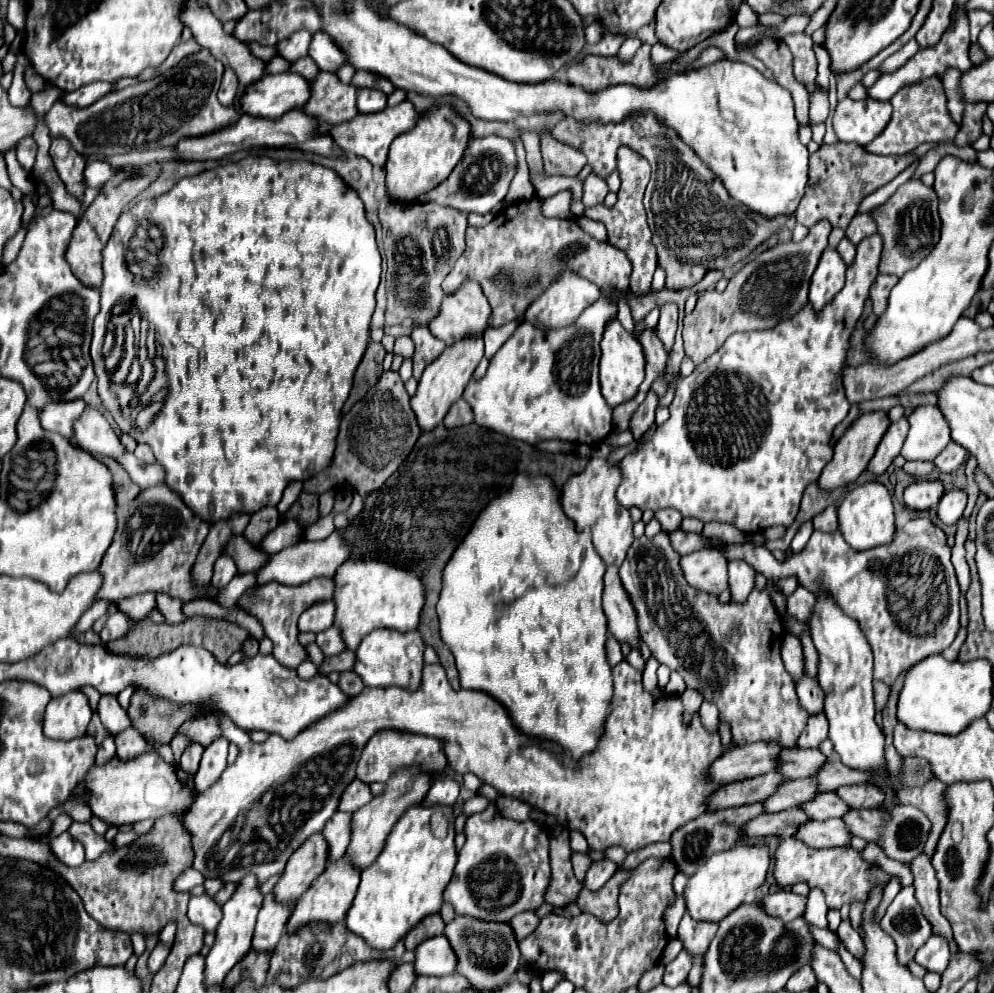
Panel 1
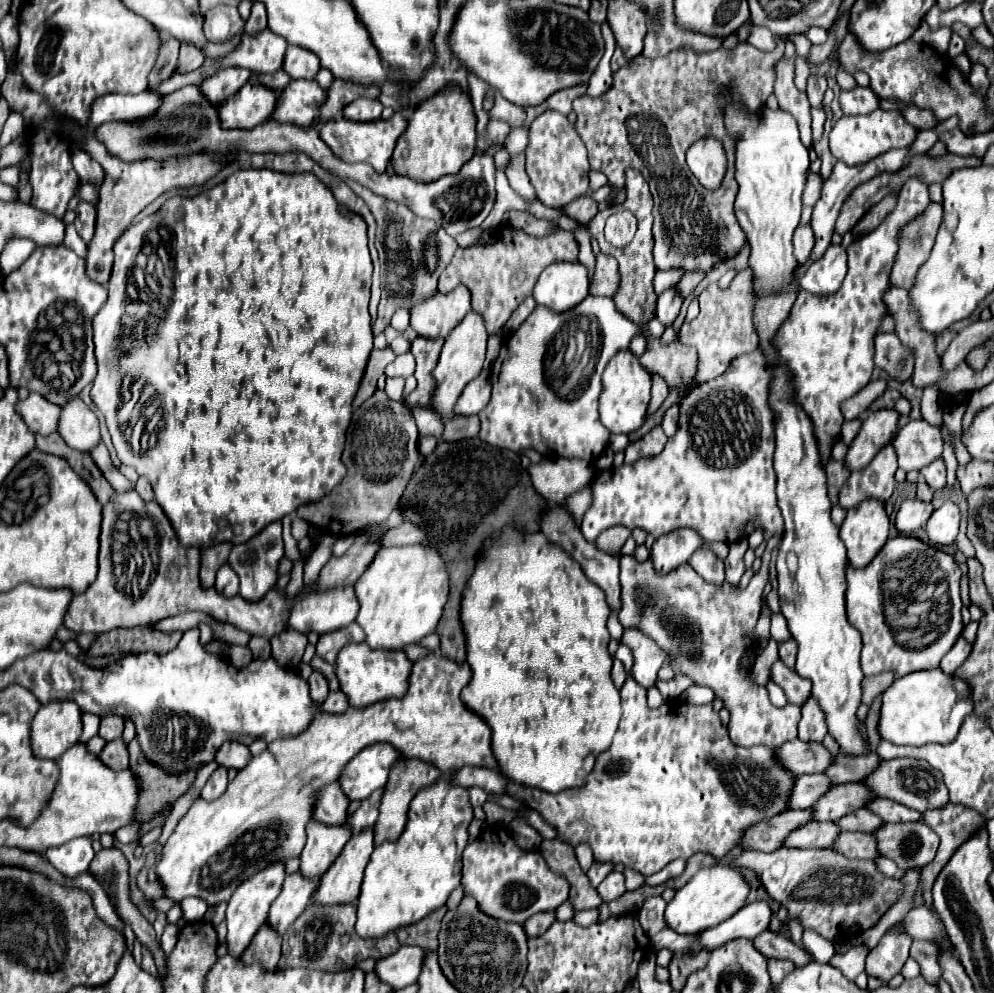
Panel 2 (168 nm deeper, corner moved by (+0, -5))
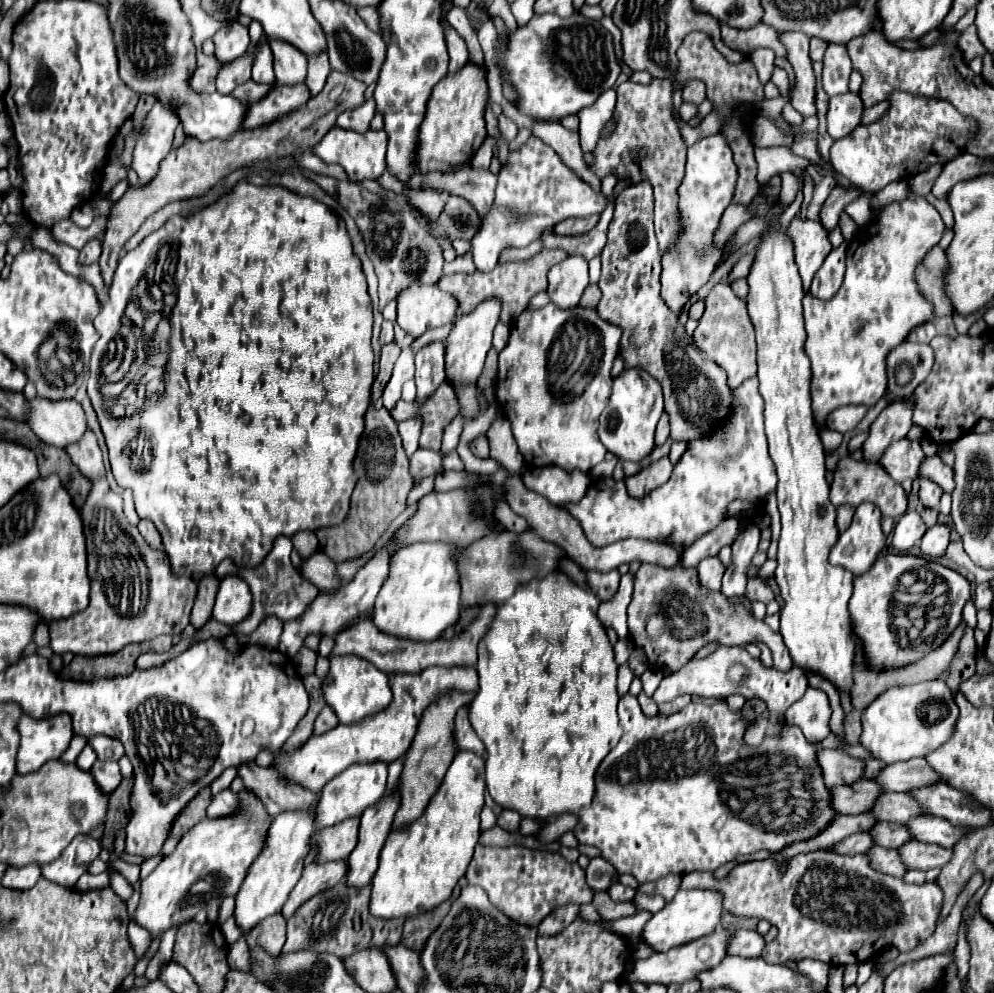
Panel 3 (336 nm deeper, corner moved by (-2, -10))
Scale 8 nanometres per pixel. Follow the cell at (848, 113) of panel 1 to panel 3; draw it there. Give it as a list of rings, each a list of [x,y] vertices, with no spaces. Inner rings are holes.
[[[892,92],[890,112],[878,122],[856,126],[850,136],[836,140],[830,148],[830,164],[834,172],[844,176],[852,186],[878,192],[894,180],[916,176],[930,164],[946,164],[960,156],[974,128],[974,122],[964,120],[946,100]]]

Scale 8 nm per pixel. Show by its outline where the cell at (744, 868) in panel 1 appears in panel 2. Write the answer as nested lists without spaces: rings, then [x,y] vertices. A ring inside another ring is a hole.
[[[720,863],[712,867],[704,867],[680,891],[676,891],[674,899],[666,905],[666,911],[664,911],[666,927],[682,935],[692,935],[708,927],[716,927],[724,919],[730,919],[744,905],[748,893],[750,893],[750,887],[742,879],[738,869],[730,865],[720,865]]]

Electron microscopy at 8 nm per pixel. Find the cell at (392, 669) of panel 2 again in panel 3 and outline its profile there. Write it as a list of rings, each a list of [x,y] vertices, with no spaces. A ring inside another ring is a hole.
[[[334,656],[330,658],[330,672],[322,682],[324,698],[336,712],[342,724],[356,724],[364,718],[376,716],[382,708],[386,708],[392,700],[388,674],[374,668],[374,664],[358,658],[358,656]]]

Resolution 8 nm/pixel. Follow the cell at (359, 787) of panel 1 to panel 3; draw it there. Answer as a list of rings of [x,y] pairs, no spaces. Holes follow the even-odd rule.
[[[250,762],[238,768],[238,776],[244,780],[246,788],[266,804],[270,816],[278,816],[288,810],[304,810],[316,818],[320,796],[300,784],[284,784],[272,768],[260,768],[256,762]]]

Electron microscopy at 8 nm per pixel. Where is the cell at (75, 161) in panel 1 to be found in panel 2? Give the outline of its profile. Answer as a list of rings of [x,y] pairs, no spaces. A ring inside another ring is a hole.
[[[80,203],[76,209],[76,221],[74,227],[78,231],[78,235],[90,243],[94,237],[94,223],[96,223],[96,207],[92,203]]]

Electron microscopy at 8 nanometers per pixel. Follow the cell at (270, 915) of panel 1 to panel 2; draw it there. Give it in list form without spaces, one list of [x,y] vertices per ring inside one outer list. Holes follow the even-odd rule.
[[[300,873],[288,875],[282,893],[270,907],[268,923],[282,935],[296,921],[300,911],[304,911],[316,887],[318,887],[318,879],[306,879]]]

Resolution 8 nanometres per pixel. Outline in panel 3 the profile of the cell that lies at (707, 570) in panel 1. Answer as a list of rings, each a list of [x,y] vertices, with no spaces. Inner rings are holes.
[[[714,556],[714,558],[706,558],[698,564],[698,574],[700,574],[700,582],[702,586],[706,586],[708,590],[720,590],[720,582],[724,576],[724,564]]]

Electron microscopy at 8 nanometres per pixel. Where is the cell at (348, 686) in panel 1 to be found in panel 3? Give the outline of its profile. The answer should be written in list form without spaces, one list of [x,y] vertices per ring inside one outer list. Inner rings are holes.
[[[324,706],[324,708],[322,708],[322,712],[320,712],[320,716],[316,718],[314,734],[328,732],[328,730],[332,730],[332,728],[334,728],[334,726],[338,726],[338,724],[340,724],[340,720],[338,720],[338,716],[334,714],[334,710],[332,710],[330,706]]]

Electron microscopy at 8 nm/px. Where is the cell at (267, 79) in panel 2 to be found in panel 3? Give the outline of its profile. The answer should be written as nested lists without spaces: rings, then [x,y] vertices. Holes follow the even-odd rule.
[[[248,80],[246,84],[242,84],[242,86],[238,86],[232,94],[236,96],[236,98],[240,98],[242,102],[258,102],[258,100],[262,100],[262,96],[266,96],[266,92],[270,92],[270,84],[258,84],[258,82],[254,82],[254,80]]]

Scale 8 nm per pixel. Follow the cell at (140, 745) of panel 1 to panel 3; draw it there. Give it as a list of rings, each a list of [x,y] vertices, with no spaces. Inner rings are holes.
[[[96,760],[90,772],[92,772],[96,784],[102,788],[102,792],[114,792],[114,788],[122,780],[118,762],[114,762],[114,760]]]

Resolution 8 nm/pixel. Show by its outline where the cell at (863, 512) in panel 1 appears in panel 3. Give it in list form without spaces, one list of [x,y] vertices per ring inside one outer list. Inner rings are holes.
[[[866,502],[856,508],[850,528],[842,532],[838,542],[832,546],[830,562],[860,576],[872,568],[884,546],[886,536],[882,532],[882,514],[876,504]]]

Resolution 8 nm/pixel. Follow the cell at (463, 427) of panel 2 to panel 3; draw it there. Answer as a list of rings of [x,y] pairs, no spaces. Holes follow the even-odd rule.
[[[480,434],[478,438],[474,438],[474,440],[470,442],[470,450],[472,450],[476,456],[486,458],[486,456],[488,456],[488,438],[486,438],[484,434]]]

